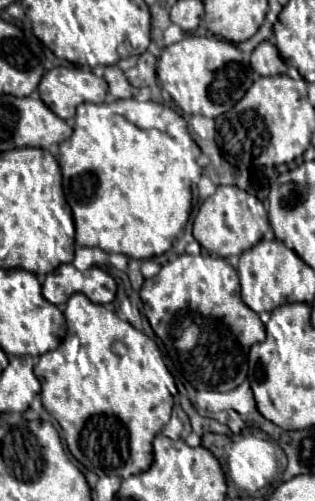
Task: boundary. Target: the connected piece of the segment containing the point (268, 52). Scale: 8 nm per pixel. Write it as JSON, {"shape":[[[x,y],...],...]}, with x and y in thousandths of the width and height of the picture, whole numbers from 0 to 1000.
{"shape":[[[829,84],[797,108],[797,136],[829,152],[911,148],[911,128],[898,124],[886,100],[860,84]]]}

